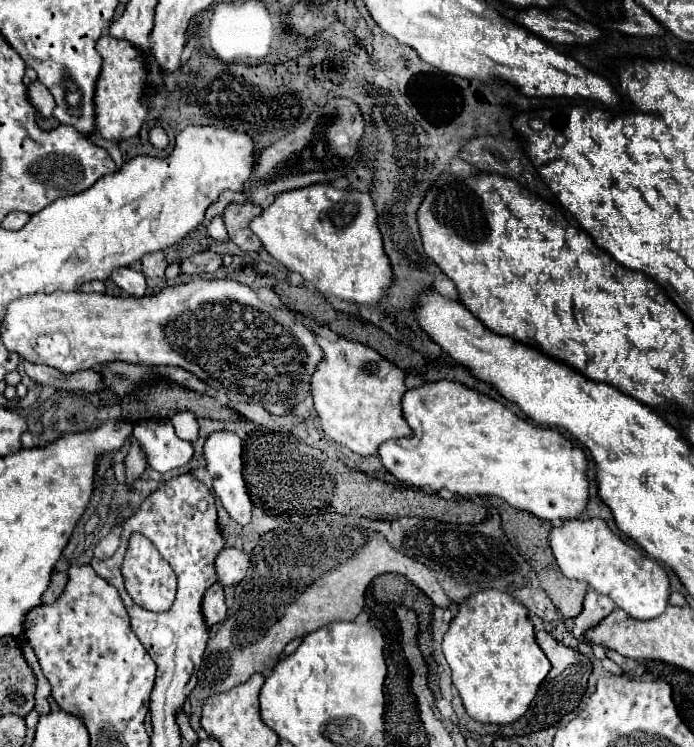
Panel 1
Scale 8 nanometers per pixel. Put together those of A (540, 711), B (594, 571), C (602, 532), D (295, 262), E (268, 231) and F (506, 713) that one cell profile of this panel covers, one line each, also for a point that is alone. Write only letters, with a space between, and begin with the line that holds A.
A
B C
D E
F

